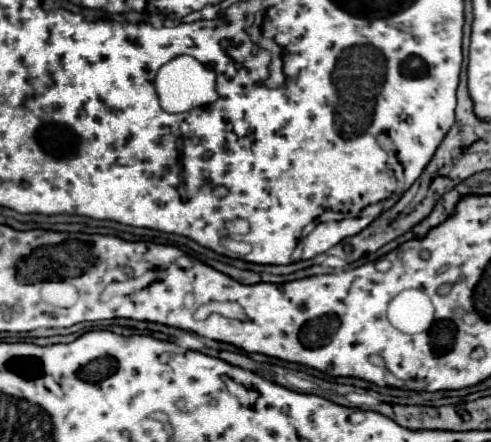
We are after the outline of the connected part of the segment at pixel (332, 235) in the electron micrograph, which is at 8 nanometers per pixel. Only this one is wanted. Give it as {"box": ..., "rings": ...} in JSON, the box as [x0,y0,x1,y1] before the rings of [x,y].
{"box":[302,217,374,259],"rings":[[[350,217],[342,221],[328,221],[328,223],[318,223],[312,233],[304,237],[304,247],[302,247],[302,259],[312,259],[330,247],[338,245],[344,237],[352,237],[366,229],[374,217]]]}

